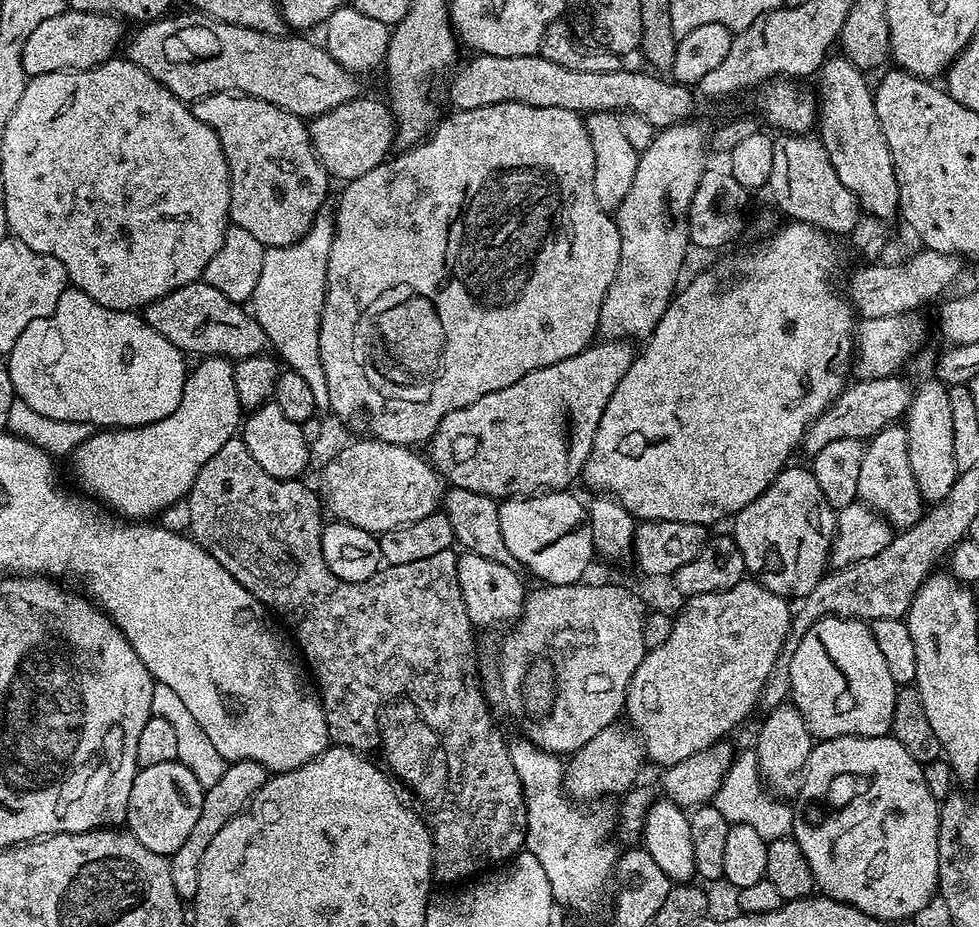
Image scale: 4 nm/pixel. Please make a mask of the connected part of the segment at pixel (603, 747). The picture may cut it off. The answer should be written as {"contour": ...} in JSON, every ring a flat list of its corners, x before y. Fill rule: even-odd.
{"contour":[[617,722,601,730,578,751,567,757,564,766,564,791,577,802,588,802,593,798,619,797,637,783,640,767,646,764,646,748,631,727]]}

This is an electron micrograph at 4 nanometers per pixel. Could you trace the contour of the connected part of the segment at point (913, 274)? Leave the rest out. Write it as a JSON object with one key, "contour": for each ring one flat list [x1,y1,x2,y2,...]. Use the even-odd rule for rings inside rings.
{"contour":[[919,250,909,258,905,264,884,264,885,262,868,262,860,268,848,280,848,292,846,299,853,309,863,319,873,320,874,318,886,318,887,316,898,316,911,313,923,300,939,301,945,295,944,291,956,280,960,272,961,257,948,256,945,252,933,252,931,250]]}

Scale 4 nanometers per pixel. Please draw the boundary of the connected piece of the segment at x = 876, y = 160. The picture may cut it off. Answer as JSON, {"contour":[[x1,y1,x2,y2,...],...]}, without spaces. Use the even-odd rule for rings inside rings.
{"contour":[[843,54,828,56,818,73,818,138,824,143,830,166,834,166,834,174,838,174,842,186,846,186,846,190,850,190,858,198,861,209,869,216,890,222,894,218,897,219,900,210,900,191,890,146,886,146,886,138,878,122,874,88,871,83,868,85,868,79,869,77,859,68,855,68]]}

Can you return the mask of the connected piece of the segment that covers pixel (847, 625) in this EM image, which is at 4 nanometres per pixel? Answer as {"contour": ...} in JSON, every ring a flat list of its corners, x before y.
{"contour":[[824,616,798,642,790,662,790,702,802,714,802,722,817,741,839,736,887,736,892,731,897,684,874,642,871,627,865,621,846,616]]}

